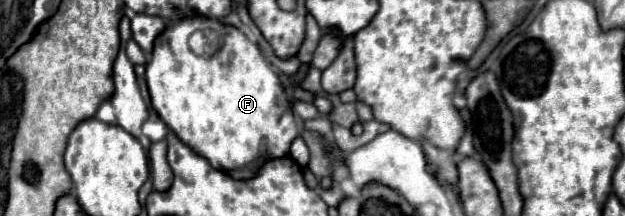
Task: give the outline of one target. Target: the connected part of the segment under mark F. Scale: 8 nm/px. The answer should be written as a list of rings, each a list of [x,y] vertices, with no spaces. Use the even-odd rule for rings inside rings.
[[[184,18],[170,22],[170,26],[154,42],[152,60],[146,64],[146,82],[152,106],[166,126],[196,154],[204,156],[212,168],[230,174],[234,180],[250,180],[266,160],[288,156],[290,144],[298,136],[298,124],[292,116],[292,108],[278,74],[270,68],[254,42],[250,42],[234,26],[220,26],[218,20]],[[200,24],[218,24],[218,28],[224,30],[222,48],[210,58],[196,56],[188,46],[190,34],[200,30]]]

